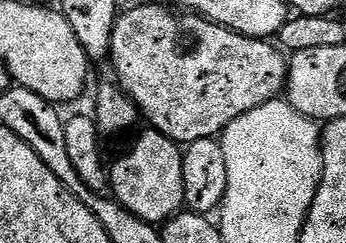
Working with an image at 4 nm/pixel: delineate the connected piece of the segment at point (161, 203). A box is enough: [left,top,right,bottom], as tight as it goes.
[110,129,185,225]

